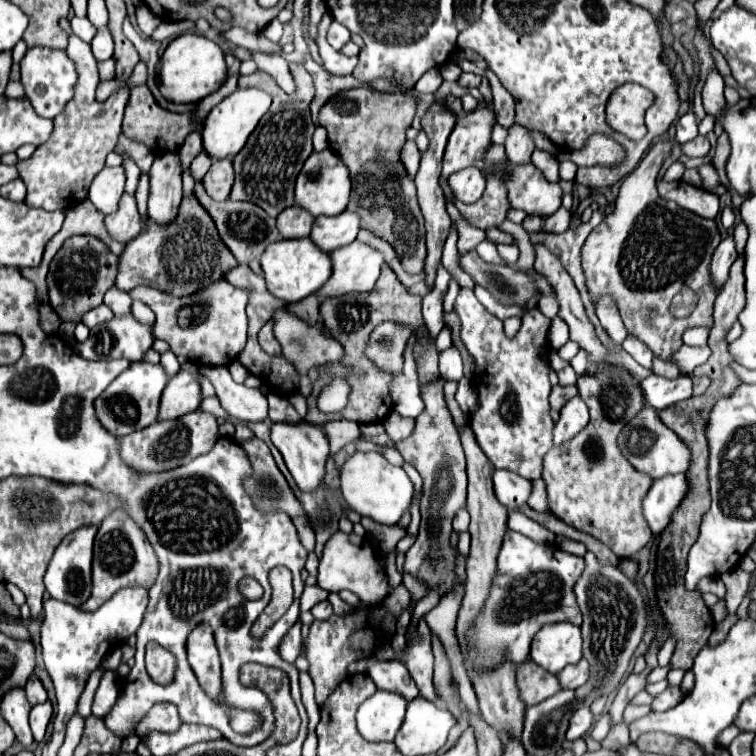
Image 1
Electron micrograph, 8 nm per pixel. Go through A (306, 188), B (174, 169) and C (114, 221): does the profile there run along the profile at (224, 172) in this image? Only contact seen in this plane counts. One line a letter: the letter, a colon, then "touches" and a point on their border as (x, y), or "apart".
A: apart
B: apart
C: apart

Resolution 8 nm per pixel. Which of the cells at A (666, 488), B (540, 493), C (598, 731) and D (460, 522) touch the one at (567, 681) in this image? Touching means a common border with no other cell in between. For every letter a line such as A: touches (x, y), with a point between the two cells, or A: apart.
A: apart
B: apart
C: apart
D: apart

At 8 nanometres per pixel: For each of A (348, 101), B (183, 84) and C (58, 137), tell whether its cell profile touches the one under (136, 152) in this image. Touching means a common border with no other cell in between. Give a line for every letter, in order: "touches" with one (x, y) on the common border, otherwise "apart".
A: apart
B: apart
C: touches (117, 140)

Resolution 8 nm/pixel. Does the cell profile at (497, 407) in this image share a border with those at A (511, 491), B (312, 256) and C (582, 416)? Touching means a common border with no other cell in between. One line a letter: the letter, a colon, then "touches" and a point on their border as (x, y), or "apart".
A: touches (514, 473)
B: apart
C: touches (552, 435)

